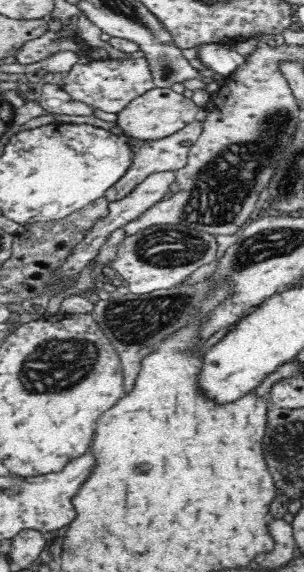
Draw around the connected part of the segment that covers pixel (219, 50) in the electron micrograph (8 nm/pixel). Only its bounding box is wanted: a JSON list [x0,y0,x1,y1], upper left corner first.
[194,42,246,77]

